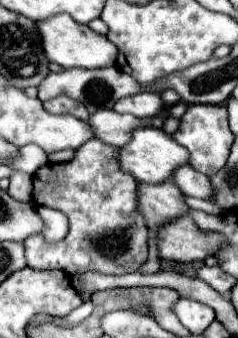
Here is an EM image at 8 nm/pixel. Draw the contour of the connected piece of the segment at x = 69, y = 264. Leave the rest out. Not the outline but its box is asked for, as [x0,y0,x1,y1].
[24,139,149,275]

